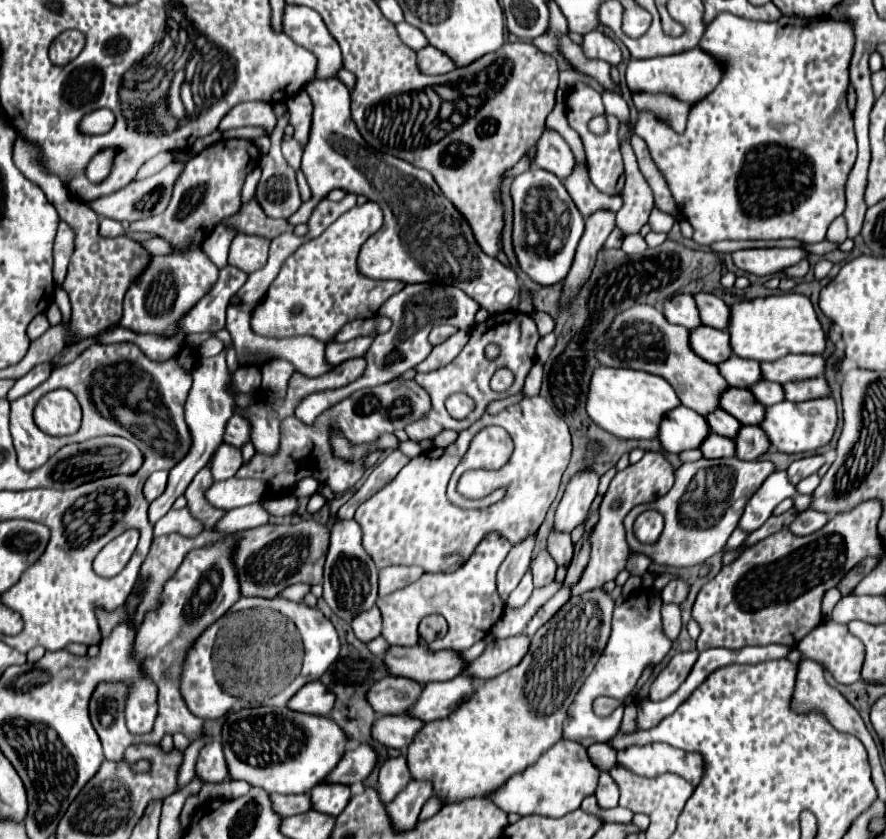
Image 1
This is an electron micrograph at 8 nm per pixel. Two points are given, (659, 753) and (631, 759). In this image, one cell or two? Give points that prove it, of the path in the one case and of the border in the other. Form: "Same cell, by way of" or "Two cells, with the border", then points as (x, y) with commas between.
Same cell, by way of (645, 756)

